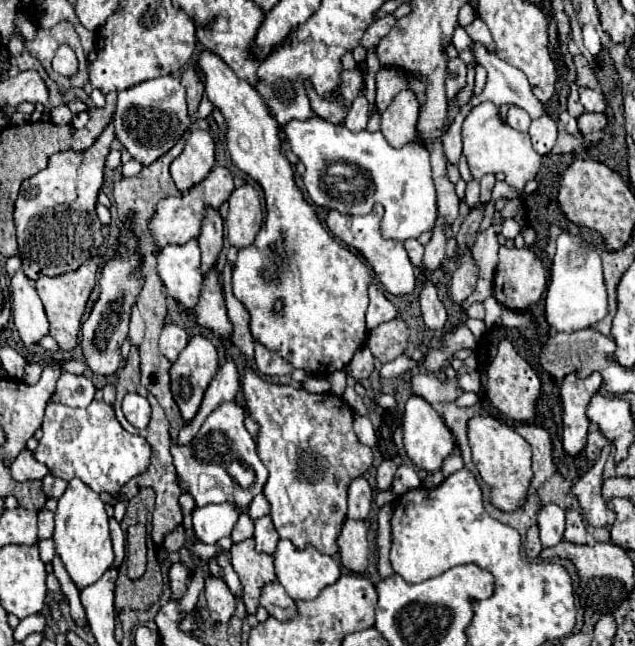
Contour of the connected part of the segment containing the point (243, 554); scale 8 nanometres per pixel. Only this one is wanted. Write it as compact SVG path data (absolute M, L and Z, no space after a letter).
M246 539L242 543L232 545L232 565L242 583L242 601L248 613L256 613L260 603L260 591L266 583L276 579L272 569L272 555L258 553L254 549L254 541Z

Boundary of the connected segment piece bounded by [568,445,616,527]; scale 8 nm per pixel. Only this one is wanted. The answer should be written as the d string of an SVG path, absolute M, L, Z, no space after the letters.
M610 445L602 449L602 453L596 459L594 467L588 473L584 473L568 491L570 497L578 499L586 523L592 525L592 527L610 527L614 523L614 519L616 519L616 513L612 513L606 507L606 501L600 495L602 469L604 469L608 453L610 453Z

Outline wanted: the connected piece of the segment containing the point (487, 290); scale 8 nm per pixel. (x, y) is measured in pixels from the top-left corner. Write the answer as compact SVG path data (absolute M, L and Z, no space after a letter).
M478 279L474 293L468 297L468 301L464 301L464 305L462 305L462 307L468 307L470 303L476 303L476 301L484 301L484 299L486 299L486 297L490 297L490 295L492 295L492 281Z

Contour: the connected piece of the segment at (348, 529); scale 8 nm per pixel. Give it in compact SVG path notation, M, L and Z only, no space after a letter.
M346 519L342 533L338 537L340 547L340 563L352 573L364 573L368 567L368 539L366 539L366 525L364 521Z

